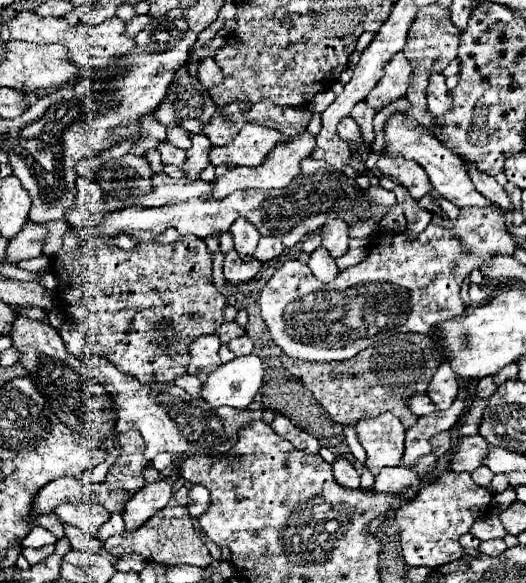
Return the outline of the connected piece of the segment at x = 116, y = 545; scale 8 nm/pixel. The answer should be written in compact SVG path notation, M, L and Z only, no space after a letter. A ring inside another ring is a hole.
M180 487L170 503L160 509L154 517L150 517L144 525L140 525L134 531L124 531L122 535L110 537L104 543L104 549L108 551L108 555L112 555L114 559L128 555L128 553L138 553L148 561L156 561L162 565L178 565L178 563L188 563L188 565L196 565L196 567L208 567L212 563L212 555L206 549L206 545L202 543L202 539L196 535L190 513L188 513L188 489Z

